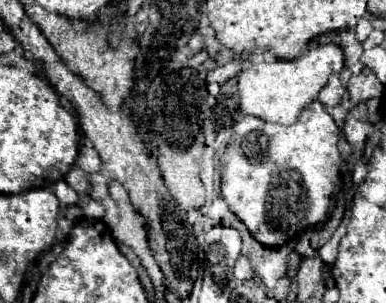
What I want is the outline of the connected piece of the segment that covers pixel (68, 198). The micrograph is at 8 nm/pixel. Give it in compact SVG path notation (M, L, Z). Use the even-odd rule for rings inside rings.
M60 179L60 181L52 187L52 191L54 191L54 195L58 197L62 209L68 207L68 205L74 205L74 203L78 201L78 193L76 193L64 179Z

